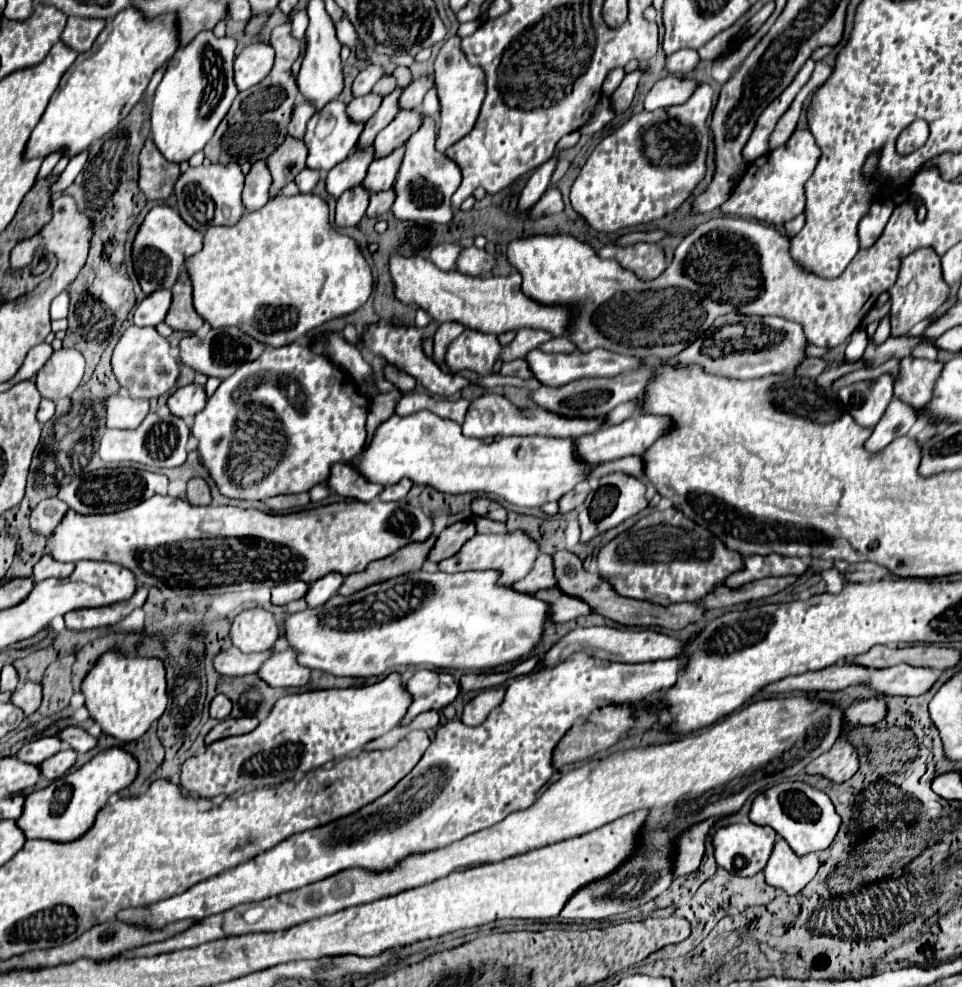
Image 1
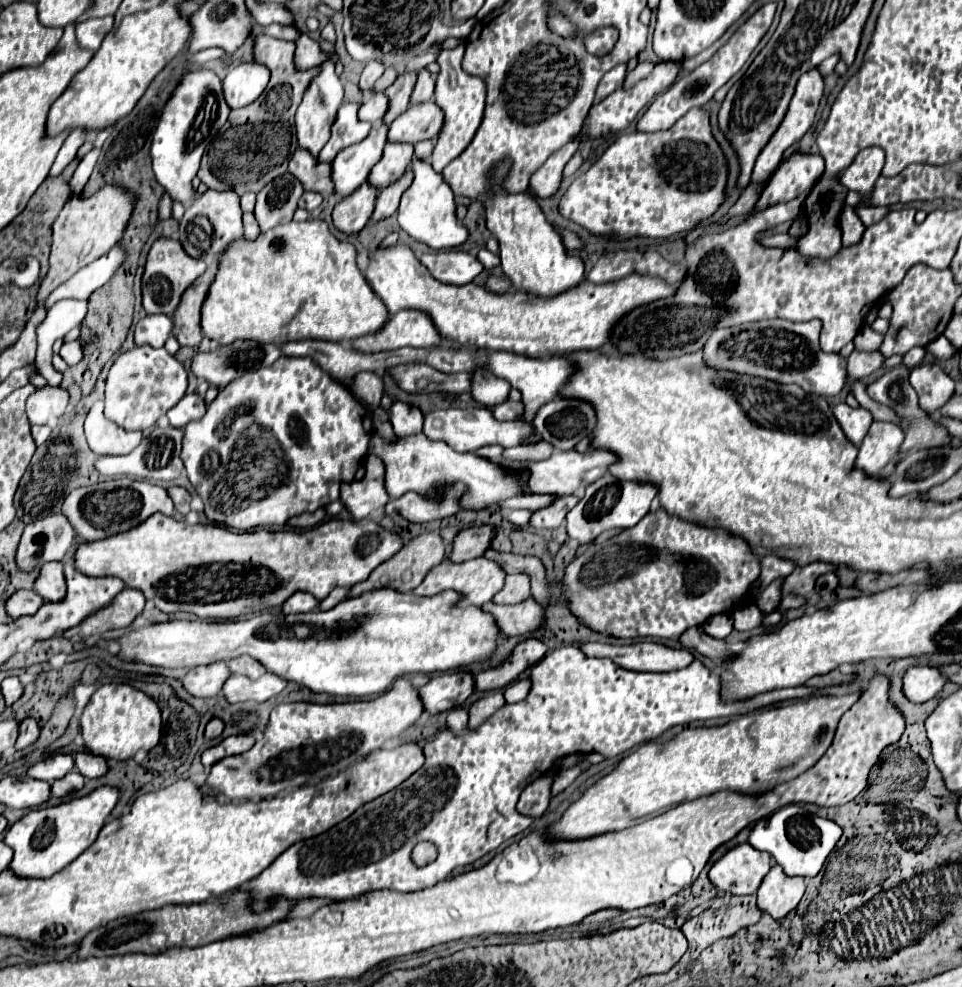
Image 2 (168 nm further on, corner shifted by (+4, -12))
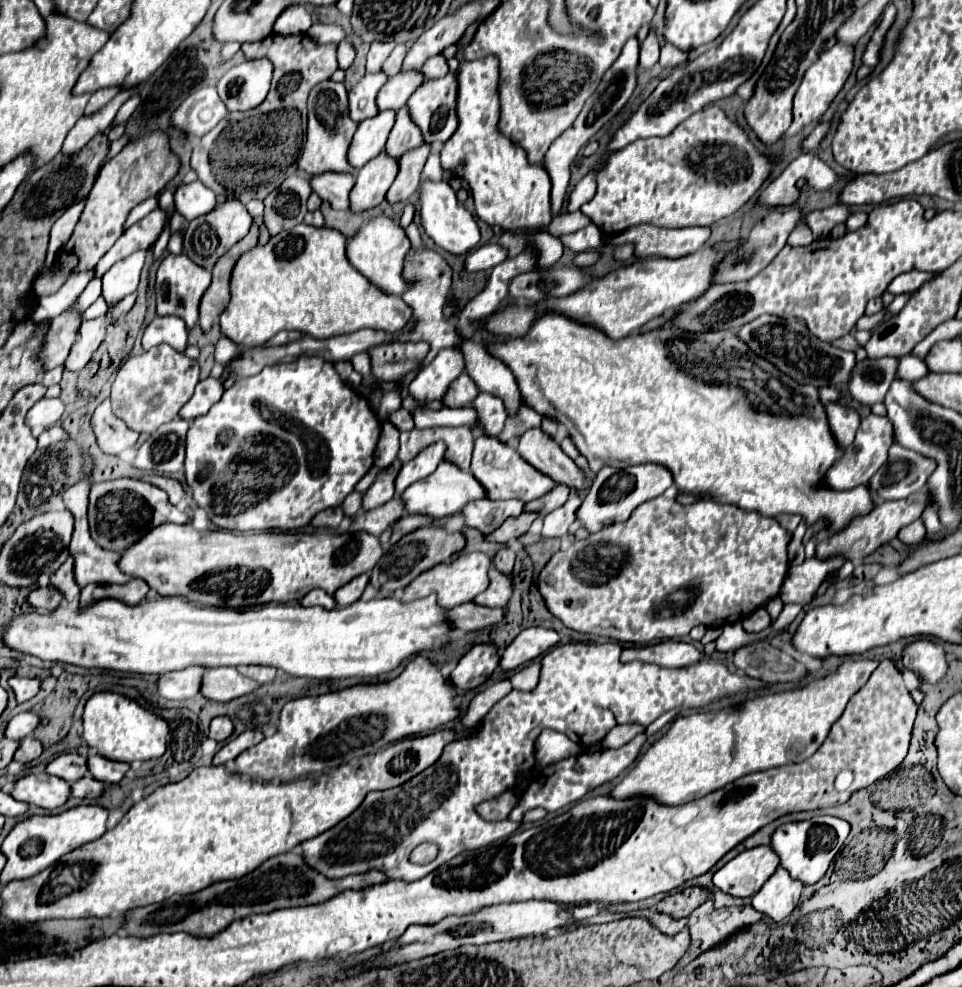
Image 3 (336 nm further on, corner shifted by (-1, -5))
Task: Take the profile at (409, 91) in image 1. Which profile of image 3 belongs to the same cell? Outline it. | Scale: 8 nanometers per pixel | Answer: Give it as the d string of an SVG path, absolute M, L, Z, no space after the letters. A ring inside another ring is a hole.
M436 54L426 60L422 66L422 72L426 78L442 78L442 74L448 74L448 62L442 54Z

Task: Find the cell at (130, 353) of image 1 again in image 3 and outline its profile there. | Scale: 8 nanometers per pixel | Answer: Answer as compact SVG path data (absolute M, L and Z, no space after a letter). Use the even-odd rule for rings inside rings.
M166 344L142 352L140 356L130 356L118 370L116 380L112 384L112 410L118 418L126 422L130 430L152 434L158 426L178 416L180 408L194 394L198 376L198 362L186 358L184 354L178 354Z

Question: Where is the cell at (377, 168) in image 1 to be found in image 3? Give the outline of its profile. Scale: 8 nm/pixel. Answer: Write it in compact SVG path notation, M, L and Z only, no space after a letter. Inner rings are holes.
M402 106L398 110L398 114L396 114L396 124L394 124L392 132L390 132L390 138L388 138L388 144L386 144L386 152L390 156L400 158L404 152L408 152L408 150L412 150L416 146L422 146L422 144L424 144L422 132L412 122L408 106Z

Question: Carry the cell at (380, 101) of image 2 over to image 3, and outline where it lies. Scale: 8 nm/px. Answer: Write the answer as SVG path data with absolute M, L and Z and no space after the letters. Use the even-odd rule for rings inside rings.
M402 70L394 78L386 82L386 86L378 92L378 108L380 110L400 110L410 94L424 82L424 74L418 70Z

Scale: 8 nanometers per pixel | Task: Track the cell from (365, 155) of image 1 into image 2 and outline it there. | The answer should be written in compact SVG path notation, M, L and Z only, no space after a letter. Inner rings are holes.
M377 125L371 129L365 141L343 149L331 165L331 181L335 185L335 195L347 197L357 191L369 177L373 165L381 159L387 141L387 127Z

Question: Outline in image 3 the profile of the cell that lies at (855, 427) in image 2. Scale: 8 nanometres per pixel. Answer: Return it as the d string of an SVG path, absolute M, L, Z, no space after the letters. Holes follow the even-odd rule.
M826 404L826 416L830 432L840 448L846 448L854 442L854 434L860 426L860 416L854 408L846 408L844 404Z

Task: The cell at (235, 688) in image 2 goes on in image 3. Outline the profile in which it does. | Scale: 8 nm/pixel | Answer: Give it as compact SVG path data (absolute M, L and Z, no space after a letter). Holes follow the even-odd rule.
M212 668L202 674L200 692L206 700L214 702L230 702L238 696L256 690L258 684L250 682L250 678L238 674L236 668Z

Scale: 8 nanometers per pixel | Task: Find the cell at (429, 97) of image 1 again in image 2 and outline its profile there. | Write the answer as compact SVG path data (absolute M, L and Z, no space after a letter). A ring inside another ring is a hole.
M436 138L431 140L423 141L422 143L417 143L414 145L414 156L417 159L428 160L431 156L433 149L435 147Z

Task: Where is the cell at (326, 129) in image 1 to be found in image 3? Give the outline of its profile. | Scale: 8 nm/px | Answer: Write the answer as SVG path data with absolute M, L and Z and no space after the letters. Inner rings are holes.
M382 70L380 72L366 72L364 78L350 90L350 94L348 94L350 118L354 118L354 122L362 122L362 120L378 114L376 94L386 84L386 80L388 80L388 76Z

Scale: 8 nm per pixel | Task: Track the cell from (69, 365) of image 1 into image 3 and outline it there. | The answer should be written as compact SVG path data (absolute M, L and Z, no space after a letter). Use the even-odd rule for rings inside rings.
M42 398L38 400L32 410L26 414L26 426L30 426L32 436L52 428L64 414L64 404L60 398Z

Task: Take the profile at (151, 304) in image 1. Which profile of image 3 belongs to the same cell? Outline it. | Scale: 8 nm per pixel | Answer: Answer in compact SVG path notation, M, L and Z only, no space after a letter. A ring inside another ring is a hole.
M156 316L152 324L144 330L142 348L150 350L158 344L170 344L174 350L184 352L188 346L188 328L182 318L162 318Z

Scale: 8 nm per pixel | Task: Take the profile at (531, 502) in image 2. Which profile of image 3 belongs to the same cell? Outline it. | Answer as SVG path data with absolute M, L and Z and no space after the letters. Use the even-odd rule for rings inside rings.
M442 462L434 474L430 474L428 478L412 484L410 488L406 488L406 492L402 494L402 500L406 502L406 512L410 514L430 514L434 518L446 518L456 514L464 504L472 502L472 500L480 500L486 498L482 484L476 482L472 478L470 472L458 470L458 466L454 466L452 462Z

